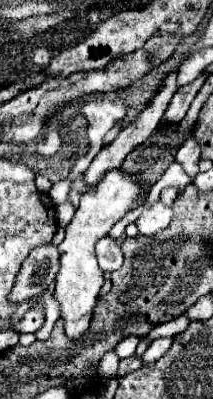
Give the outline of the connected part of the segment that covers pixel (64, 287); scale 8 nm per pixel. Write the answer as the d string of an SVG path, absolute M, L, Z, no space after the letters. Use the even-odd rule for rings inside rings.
M120 168L110 170L104 174L104 178L98 182L96 188L82 194L76 216L66 226L66 238L58 246L60 272L56 274L54 298L60 306L60 318L64 320L64 332L70 340L82 338L84 332L88 330L94 306L100 296L100 288L104 284L104 276L96 262L94 246L100 240L100 236L106 236L110 232L110 228L120 218L124 218L134 208L134 204L138 204L140 194L142 194L142 186L134 176L130 176L128 172L124 172Z

